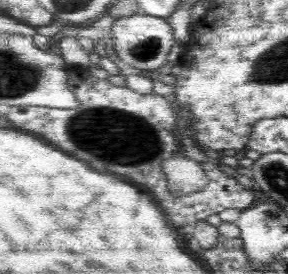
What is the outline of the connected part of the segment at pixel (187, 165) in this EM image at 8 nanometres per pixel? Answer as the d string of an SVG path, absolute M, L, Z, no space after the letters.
M181 144L178 155L172 155L162 163L162 170L169 181L172 195L191 194L208 185L207 175L201 166L203 162L191 160L184 153Z

